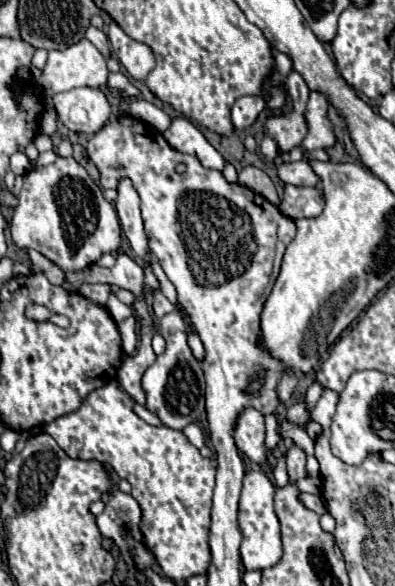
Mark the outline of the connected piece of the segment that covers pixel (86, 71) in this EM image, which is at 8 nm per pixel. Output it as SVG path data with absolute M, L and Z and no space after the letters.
M80 39L78 43L66 47L64 51L56 51L56 49L48 51L48 61L46 61L36 85L46 97L52 97L56 93L62 93L62 91L68 91L74 87L102 89L102 87L106 87L106 77L108 77L108 69L106 69L106 59L102 57L102 53L88 39Z

